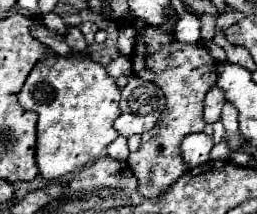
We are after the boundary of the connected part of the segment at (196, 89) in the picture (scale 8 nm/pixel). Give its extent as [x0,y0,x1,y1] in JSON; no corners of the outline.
[127,21,215,197]

